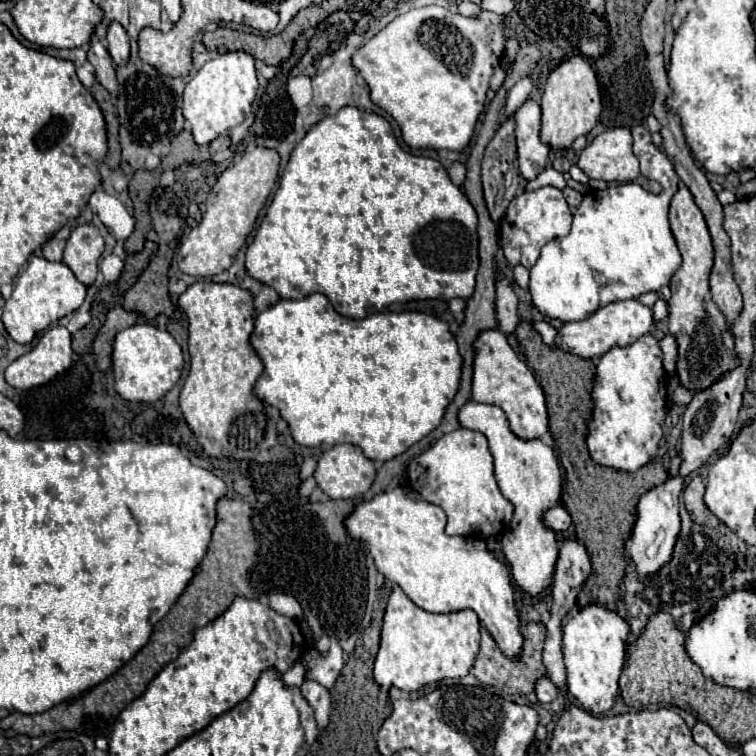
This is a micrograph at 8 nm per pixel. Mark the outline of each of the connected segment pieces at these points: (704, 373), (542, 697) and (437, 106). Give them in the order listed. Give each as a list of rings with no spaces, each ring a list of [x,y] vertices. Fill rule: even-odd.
[[[682,182],[670,202],[670,226],[682,254],[682,266],[676,270],[670,282],[672,298],[668,302],[668,328],[678,340],[680,384],[688,390],[704,390],[714,384],[724,372],[738,366],[738,358],[734,354],[734,336],[728,330],[724,314],[714,304],[708,288],[708,276],[714,264],[712,238],[700,208]]]
[[[542,678],[542,680],[538,680],[538,684],[536,684],[536,696],[538,696],[538,700],[540,702],[552,702],[556,696],[558,696],[558,688],[548,680],[548,678]]]
[[[422,6],[394,18],[384,30],[354,52],[352,62],[368,82],[372,102],[398,122],[402,138],[410,148],[446,148],[462,152],[470,144],[474,126],[484,112],[490,78],[500,64],[504,46],[504,16],[500,14],[482,10],[478,16],[466,18],[442,6]]]

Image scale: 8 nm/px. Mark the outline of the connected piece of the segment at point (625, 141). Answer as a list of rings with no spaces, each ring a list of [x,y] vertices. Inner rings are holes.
[[[628,128],[600,132],[578,158],[578,166],[596,180],[632,182],[638,174],[638,158],[632,154],[632,136]]]

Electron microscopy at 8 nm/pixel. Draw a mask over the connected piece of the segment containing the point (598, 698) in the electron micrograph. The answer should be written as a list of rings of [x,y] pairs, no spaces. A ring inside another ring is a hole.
[[[588,604],[564,628],[562,652],[568,676],[568,690],[592,714],[608,712],[618,694],[618,678],[626,662],[626,638],[630,636],[628,622],[614,610]]]

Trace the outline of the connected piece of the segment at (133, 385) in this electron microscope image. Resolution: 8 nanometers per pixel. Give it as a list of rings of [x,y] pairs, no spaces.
[[[134,324],[116,334],[114,340],[114,380],[116,392],[132,402],[156,402],[170,392],[182,376],[184,354],[174,336],[150,324]]]

